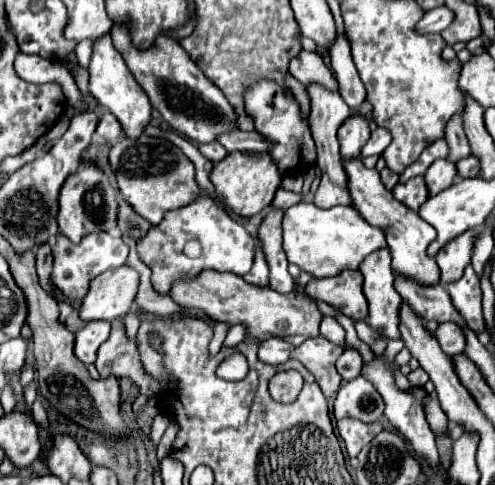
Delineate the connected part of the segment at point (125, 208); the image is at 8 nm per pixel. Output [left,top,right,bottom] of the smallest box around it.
[116,193,154,241]

